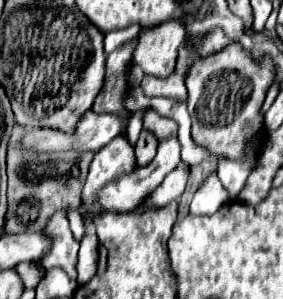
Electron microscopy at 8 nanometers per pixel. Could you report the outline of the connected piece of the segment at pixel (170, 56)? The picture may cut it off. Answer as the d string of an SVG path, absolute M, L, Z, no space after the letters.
M167 21L153 29L141 29L131 63L139 65L147 75L169 77L175 69L177 49L185 35L181 21Z

